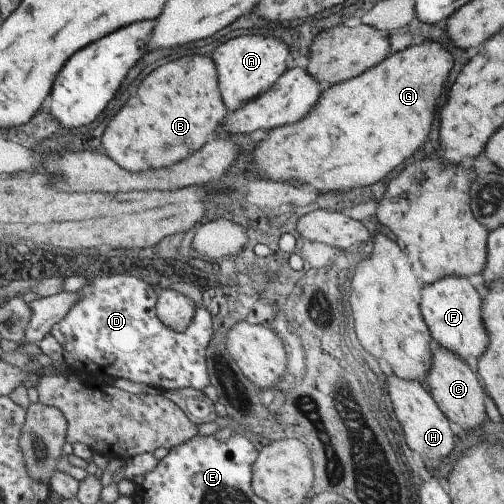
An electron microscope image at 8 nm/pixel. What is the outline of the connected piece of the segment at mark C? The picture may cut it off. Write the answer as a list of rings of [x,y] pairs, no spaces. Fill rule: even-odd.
[[[436,341],[431,342],[433,361],[426,384],[427,389],[448,420],[459,430],[476,430],[480,428],[488,415],[486,414],[486,396],[478,374],[472,372],[466,362],[455,354],[442,348]]]

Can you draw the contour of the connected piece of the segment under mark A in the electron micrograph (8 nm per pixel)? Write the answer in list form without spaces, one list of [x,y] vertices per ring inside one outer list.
[[[244,34],[222,44],[216,50],[214,58],[216,62],[220,62],[221,89],[230,110],[237,111],[250,101],[255,101],[263,94],[270,93],[282,80],[284,73],[290,69],[291,54],[290,44],[286,44],[284,40],[276,36]]]

